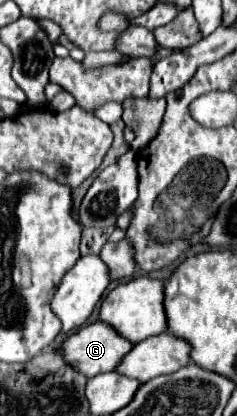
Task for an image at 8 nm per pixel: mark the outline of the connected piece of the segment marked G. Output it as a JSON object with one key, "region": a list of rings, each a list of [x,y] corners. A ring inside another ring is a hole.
{"region":[[[96,321],[82,327],[78,333],[68,337],[62,345],[64,359],[74,365],[86,377],[94,377],[106,371],[114,371],[132,343],[108,327],[108,323]]]}

